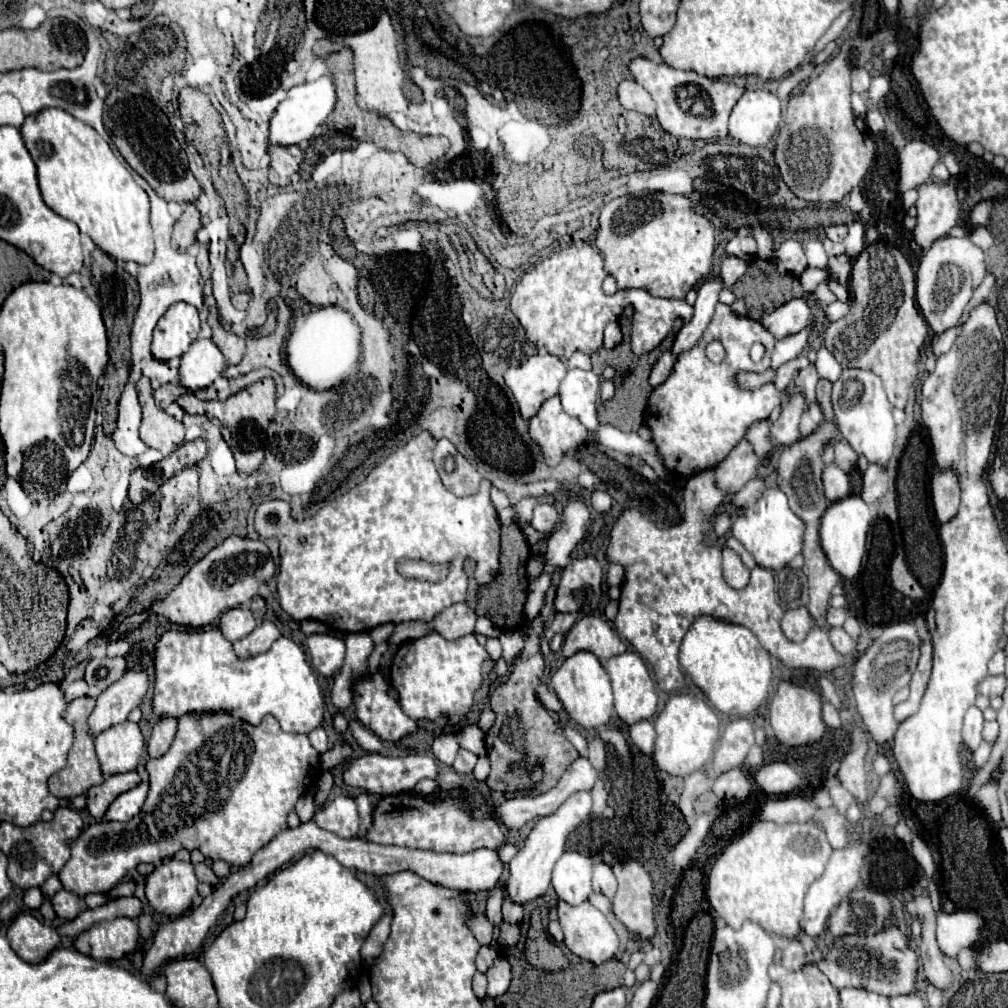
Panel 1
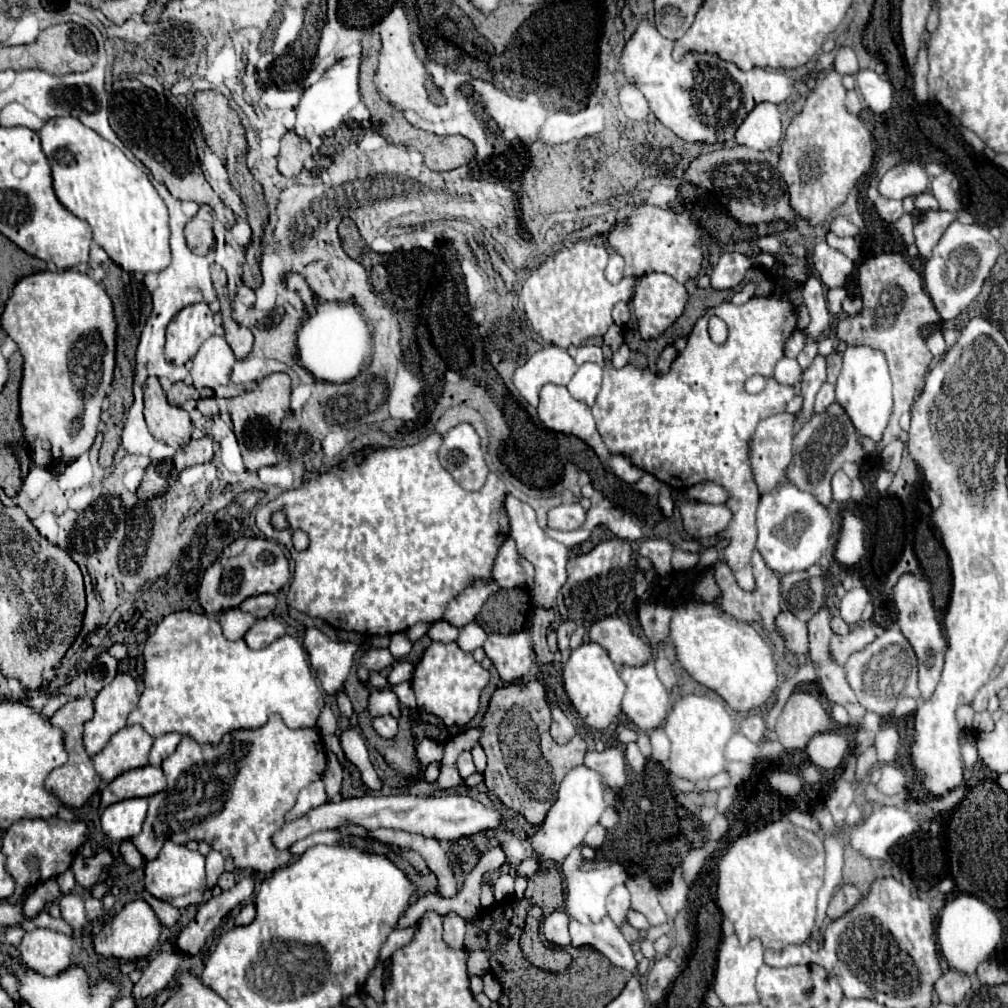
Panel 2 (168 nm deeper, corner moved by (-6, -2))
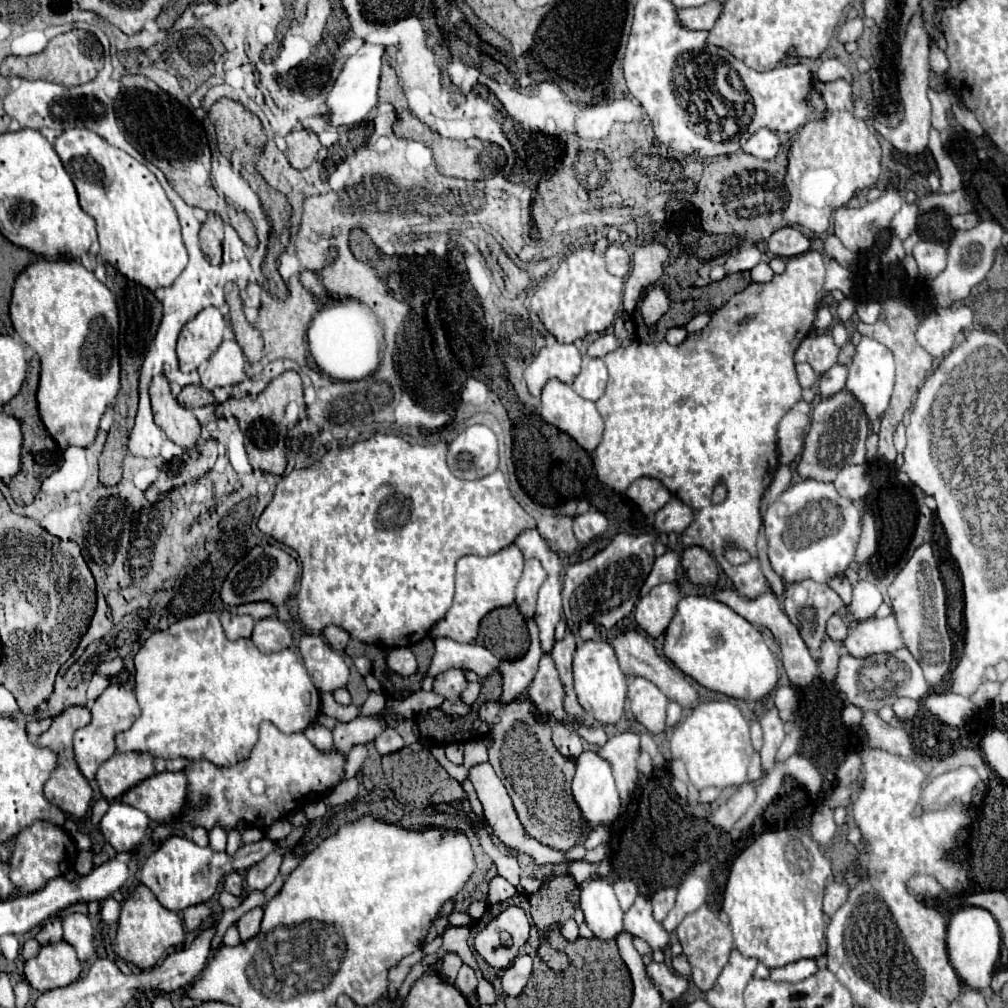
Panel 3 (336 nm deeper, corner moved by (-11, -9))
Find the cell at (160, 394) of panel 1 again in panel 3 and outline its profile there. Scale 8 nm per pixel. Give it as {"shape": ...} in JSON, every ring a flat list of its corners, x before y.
{"shape":[[192,385,184,387,176,399,186,409,194,409,194,407,202,407,202,405,214,403,214,397,212,397,210,391,202,389,202,387,192,387]]}

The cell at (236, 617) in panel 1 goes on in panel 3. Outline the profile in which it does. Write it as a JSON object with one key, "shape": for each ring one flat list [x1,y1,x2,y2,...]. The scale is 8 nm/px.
{"shape":[[224,611,220,615,220,621,222,621,224,633,226,633,226,637,230,641,236,641,236,639,242,639,242,637,250,637,252,635,254,619,250,615,234,615,230,611]]}

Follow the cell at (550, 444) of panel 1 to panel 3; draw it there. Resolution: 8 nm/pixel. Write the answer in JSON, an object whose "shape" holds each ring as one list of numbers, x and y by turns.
{"shape":[[550,379,546,383,546,387,542,389,542,401,540,401,540,415,546,423,558,427,560,431,568,433,572,439,578,441,578,445,582,445,586,451,596,451,596,447,602,441,602,433,604,433,604,421,600,417,600,413,596,411,592,401,586,401,582,397,578,397,574,393,574,389,558,379]]}

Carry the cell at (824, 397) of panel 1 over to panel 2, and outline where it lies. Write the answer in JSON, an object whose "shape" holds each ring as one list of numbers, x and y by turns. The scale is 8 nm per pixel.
{"shape":[[833,352,827,356,827,380,829,382,837,380,839,372,841,372,841,360,843,360,841,352]]}

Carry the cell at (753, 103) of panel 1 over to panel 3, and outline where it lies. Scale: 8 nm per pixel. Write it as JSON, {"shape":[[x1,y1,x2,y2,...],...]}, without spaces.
{"shape":[[758,129,744,145,742,149,750,155,756,155,760,159,774,159,780,151,780,141,778,135,772,129]]}

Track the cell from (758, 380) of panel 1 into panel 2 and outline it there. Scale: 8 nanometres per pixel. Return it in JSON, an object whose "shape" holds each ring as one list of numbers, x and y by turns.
{"shape":[[787,356,775,368,775,378,781,384,791,384,793,386,795,382,801,380,801,374,803,374,803,370,801,370,799,362,795,358,787,358]]}

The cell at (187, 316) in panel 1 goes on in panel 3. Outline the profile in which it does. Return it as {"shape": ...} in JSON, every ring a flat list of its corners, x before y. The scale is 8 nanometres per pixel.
{"shape":[[206,307,182,327,176,353,180,371,190,378,183,387,200,385,198,367,218,349,218,345,222,343,224,329,226,329,224,317,216,307]]}

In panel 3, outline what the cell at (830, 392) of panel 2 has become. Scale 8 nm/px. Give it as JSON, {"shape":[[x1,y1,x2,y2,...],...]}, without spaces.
{"shape":[[834,365,828,373,824,373,818,383,822,399,828,399,828,397,840,393,846,385,846,375,848,375,848,369,844,365]]}

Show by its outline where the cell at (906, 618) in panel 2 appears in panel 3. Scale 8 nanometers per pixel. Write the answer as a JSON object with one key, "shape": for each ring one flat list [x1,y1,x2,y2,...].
{"shape":[[924,543,922,547,916,549,916,553,906,563,902,573,898,573,898,577,890,585,888,595,892,599,894,617,898,621,908,651,918,659,928,685,930,687,940,685,944,677,950,673,952,639,948,635,946,625,946,593,930,543]]}

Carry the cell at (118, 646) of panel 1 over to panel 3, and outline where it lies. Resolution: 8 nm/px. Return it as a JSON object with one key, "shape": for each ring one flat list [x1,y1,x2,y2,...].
{"shape":[[116,657,116,659,112,659,112,661,106,661,106,663,102,663,102,665,98,665,98,669,96,669,96,673,102,673,102,675,116,675,120,669,124,667,124,661,120,659,120,657]]}

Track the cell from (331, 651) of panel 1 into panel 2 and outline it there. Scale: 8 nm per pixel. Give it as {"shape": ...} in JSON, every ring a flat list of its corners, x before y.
{"shape":[[317,628,305,630,303,646,309,654,309,664,315,670,321,688,325,690,325,694,335,696,351,670,351,662,357,646,333,642]]}

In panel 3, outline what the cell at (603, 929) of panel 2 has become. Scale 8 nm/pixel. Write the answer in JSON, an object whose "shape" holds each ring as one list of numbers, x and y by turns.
{"shape":[[650,963,646,965,646,973,664,1001,674,1001,688,989,688,979,676,975,666,963]]}

